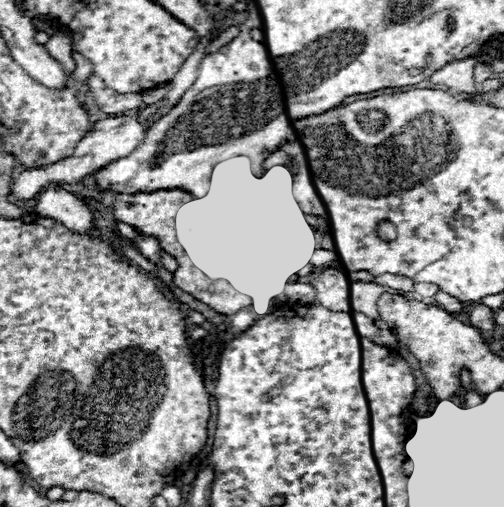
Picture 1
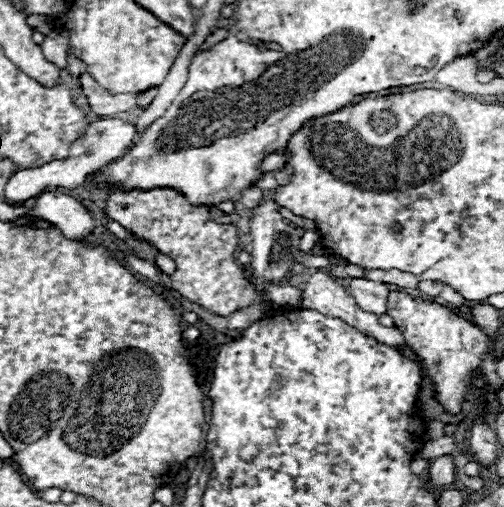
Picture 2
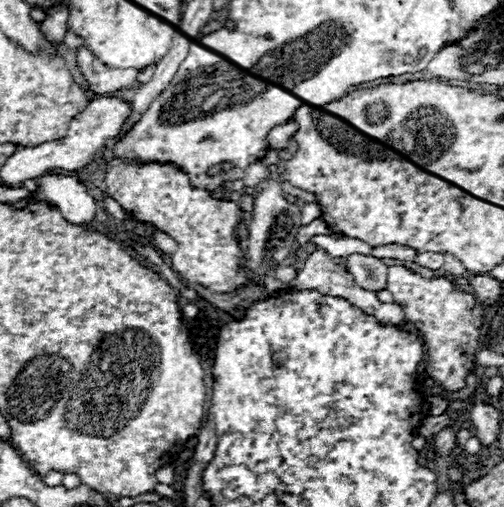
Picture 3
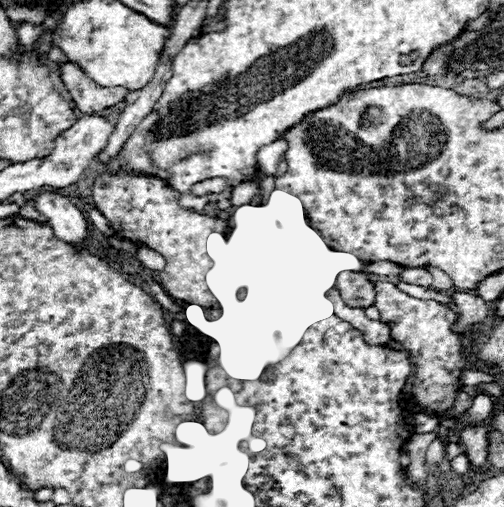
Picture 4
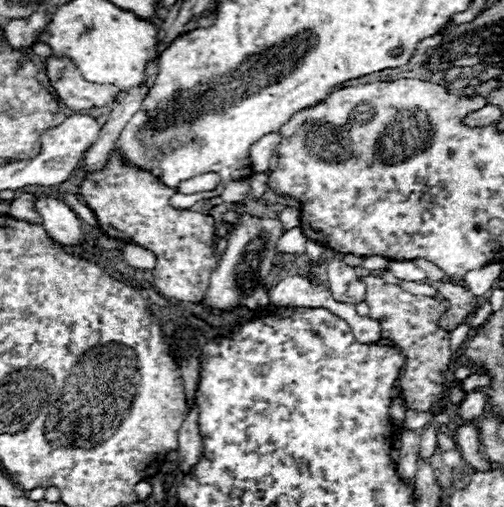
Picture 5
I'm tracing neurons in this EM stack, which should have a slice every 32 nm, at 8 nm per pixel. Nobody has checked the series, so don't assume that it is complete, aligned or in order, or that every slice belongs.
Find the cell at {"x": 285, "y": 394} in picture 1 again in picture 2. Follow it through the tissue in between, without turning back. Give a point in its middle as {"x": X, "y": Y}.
{"x": 314, "y": 426}

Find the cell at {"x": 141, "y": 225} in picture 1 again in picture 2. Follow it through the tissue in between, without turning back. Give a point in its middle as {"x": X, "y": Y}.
{"x": 205, "y": 254}

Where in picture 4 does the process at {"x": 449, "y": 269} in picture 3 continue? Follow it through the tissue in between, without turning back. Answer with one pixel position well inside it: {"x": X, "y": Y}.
{"x": 442, "y": 282}

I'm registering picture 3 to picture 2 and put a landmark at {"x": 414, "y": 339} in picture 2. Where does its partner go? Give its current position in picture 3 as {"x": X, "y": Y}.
{"x": 416, "y": 313}

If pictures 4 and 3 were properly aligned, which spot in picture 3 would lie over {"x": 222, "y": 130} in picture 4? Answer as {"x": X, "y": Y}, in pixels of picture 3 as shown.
{"x": 235, "y": 110}

